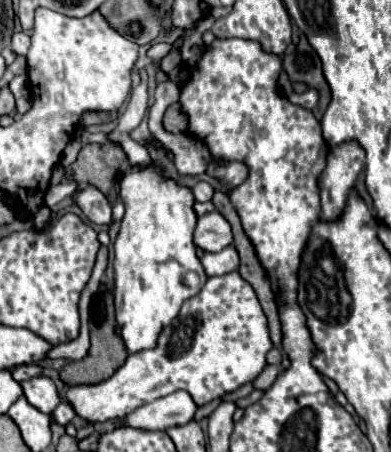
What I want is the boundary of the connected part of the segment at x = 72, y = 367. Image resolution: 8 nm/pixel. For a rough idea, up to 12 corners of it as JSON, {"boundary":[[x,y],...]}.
{"boundary":[[113,317],[91,325],[91,349],[61,369],[67,385],[109,379],[127,359]]}

